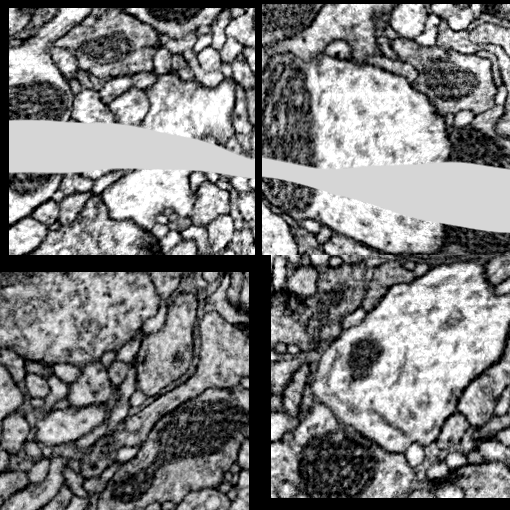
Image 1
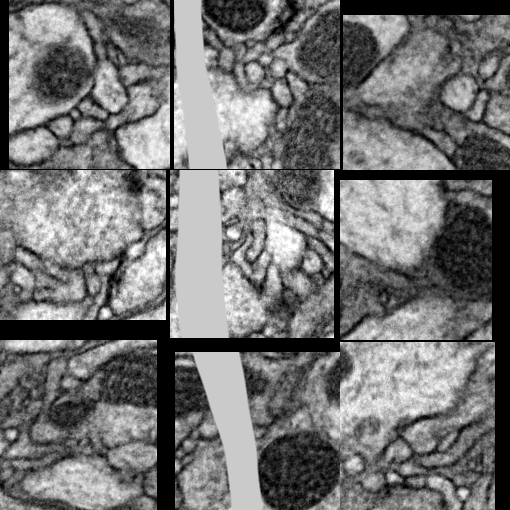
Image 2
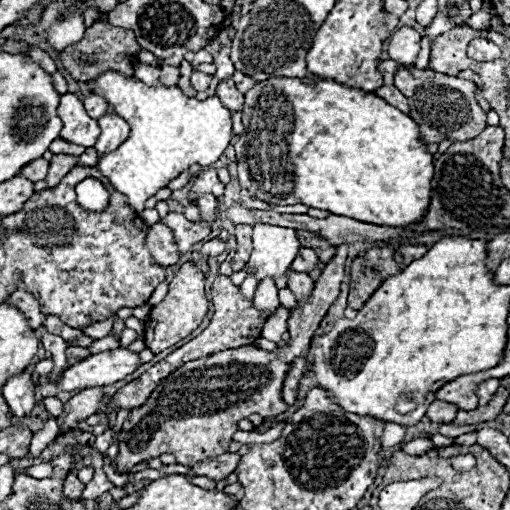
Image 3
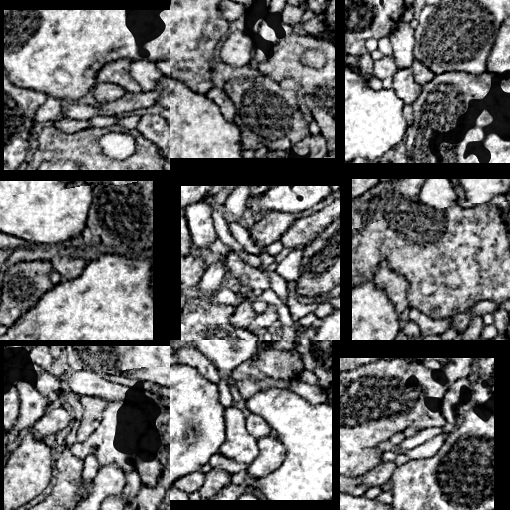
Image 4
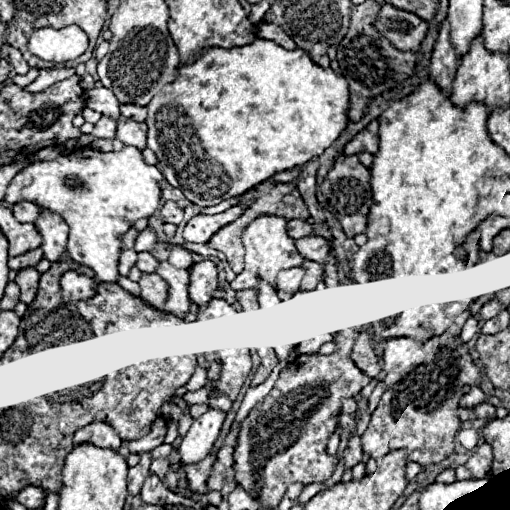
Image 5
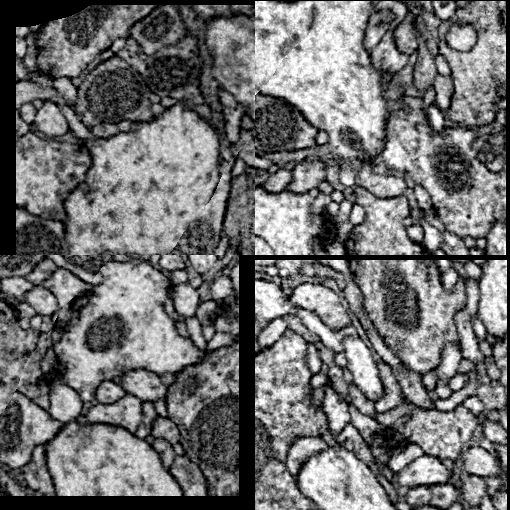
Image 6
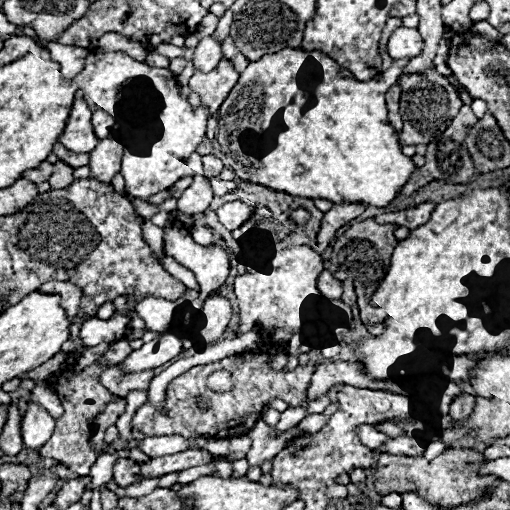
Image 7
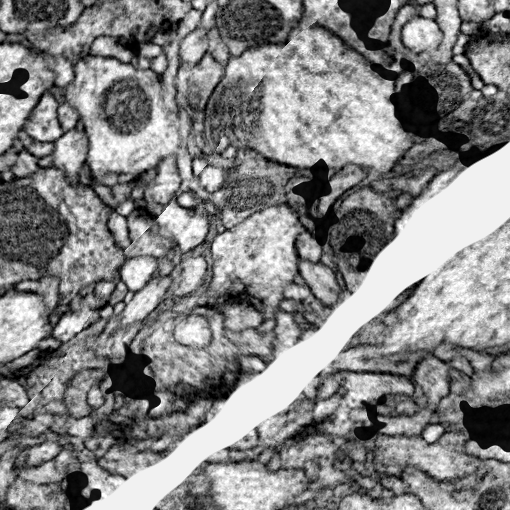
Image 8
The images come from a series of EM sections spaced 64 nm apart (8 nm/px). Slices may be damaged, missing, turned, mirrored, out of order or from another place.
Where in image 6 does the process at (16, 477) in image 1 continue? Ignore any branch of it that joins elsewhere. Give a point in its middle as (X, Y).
(474, 488)

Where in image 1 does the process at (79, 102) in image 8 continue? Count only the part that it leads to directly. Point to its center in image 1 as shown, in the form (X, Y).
(159, 184)

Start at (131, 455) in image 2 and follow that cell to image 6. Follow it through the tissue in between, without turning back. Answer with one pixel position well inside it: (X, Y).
(454, 245)

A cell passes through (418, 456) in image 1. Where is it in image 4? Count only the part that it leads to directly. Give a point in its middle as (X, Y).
(51, 111)

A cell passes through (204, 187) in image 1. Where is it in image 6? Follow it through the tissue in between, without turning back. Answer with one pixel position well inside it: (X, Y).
(169, 260)

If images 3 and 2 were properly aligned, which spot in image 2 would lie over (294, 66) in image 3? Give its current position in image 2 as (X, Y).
(347, 92)

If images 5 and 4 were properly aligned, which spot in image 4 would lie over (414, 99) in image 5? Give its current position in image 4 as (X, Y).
(134, 258)

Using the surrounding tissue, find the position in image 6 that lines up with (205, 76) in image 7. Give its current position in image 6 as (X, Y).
(58, 297)

